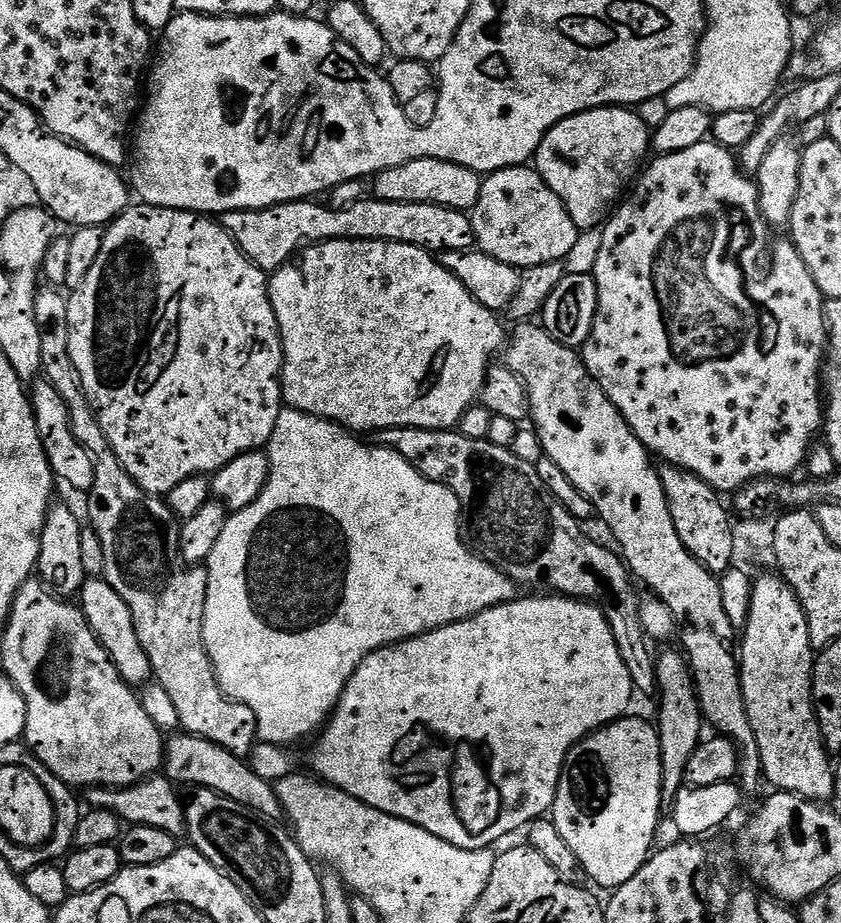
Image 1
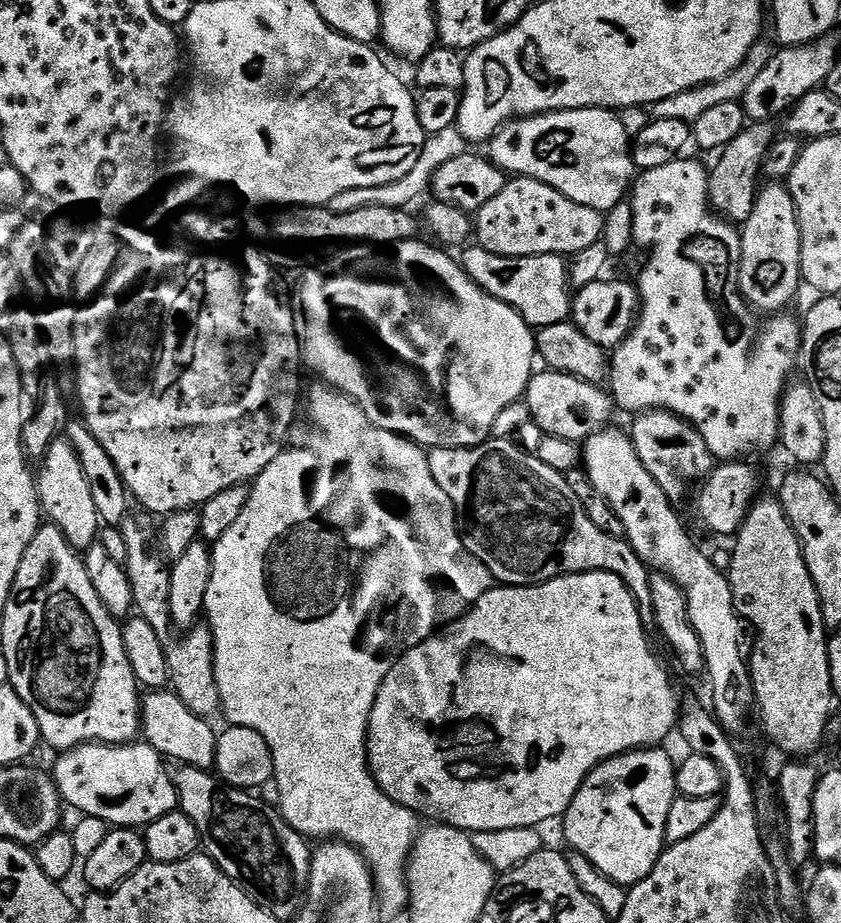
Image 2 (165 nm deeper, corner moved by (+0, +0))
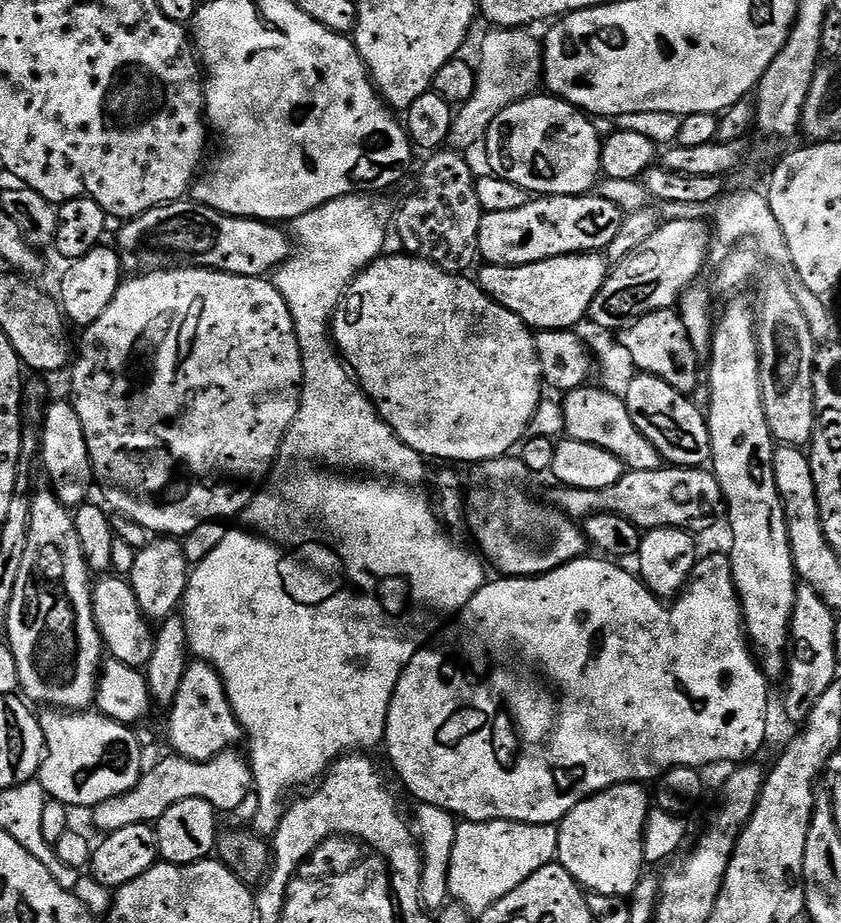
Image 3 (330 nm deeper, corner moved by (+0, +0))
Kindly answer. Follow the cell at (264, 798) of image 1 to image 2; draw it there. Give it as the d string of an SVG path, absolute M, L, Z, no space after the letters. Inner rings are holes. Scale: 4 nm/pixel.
M152 690L143 697L140 706L140 727L142 729L143 743L149 744L165 761L173 764L196 766L205 770L211 769L216 762L217 729L212 729L207 719L194 714L171 690Z

